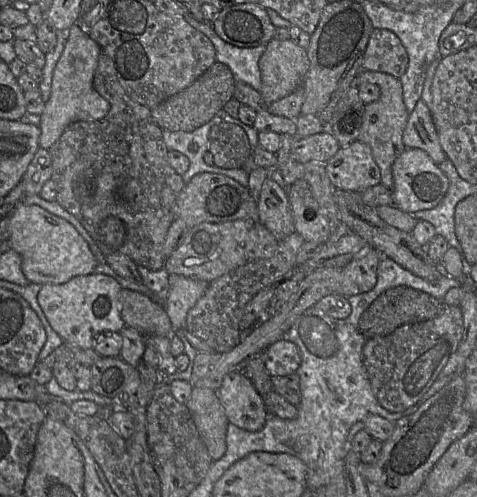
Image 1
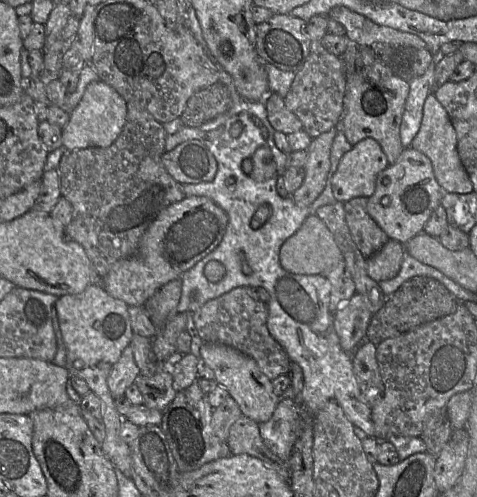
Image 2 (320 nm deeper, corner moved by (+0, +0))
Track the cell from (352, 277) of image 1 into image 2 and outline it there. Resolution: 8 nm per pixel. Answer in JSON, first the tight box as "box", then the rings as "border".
{"box":[334,293,371,354],"border":[[[358,293],[334,312],[334,328],[345,352],[353,354],[365,340],[371,317],[365,299]]]}

